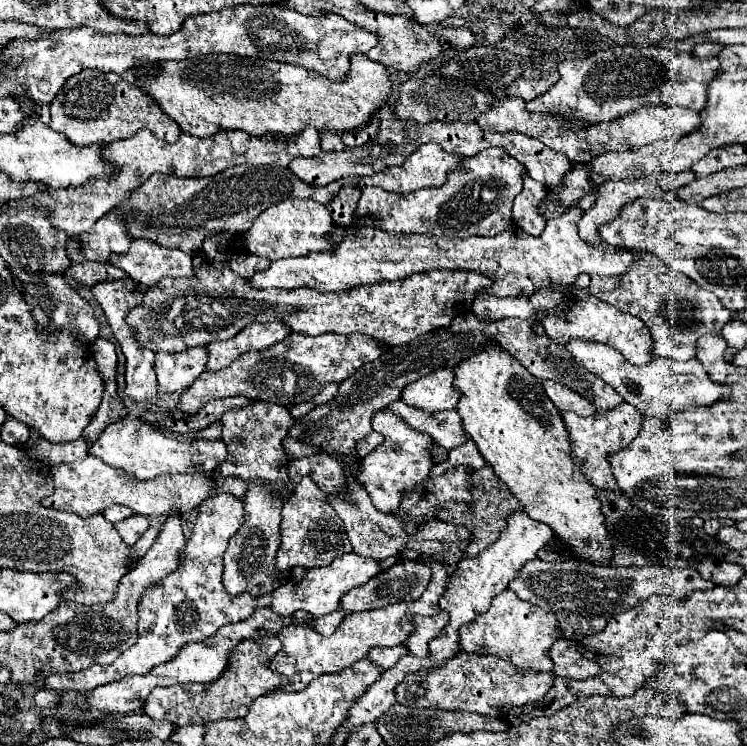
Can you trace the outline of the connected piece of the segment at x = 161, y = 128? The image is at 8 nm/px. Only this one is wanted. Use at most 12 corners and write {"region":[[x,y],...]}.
{"region":[[84,69],[50,103],[76,147],[180,129],[140,87]]}

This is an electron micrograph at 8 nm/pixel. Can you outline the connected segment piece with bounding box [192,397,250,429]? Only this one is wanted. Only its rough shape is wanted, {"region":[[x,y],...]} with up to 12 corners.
{"region":[[246,397],[216,399],[192,415],[192,429],[204,429],[226,411],[250,405]]}

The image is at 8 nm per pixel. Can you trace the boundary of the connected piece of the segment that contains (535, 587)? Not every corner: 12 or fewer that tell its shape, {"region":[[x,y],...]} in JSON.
{"region":[[524,563],[508,585],[582,641],[638,601],[714,583],[691,567]]}

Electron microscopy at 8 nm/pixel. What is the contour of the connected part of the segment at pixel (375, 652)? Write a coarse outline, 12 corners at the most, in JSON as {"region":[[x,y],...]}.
{"region":[[374,647],[370,659],[388,671],[408,653],[406,647]]}

